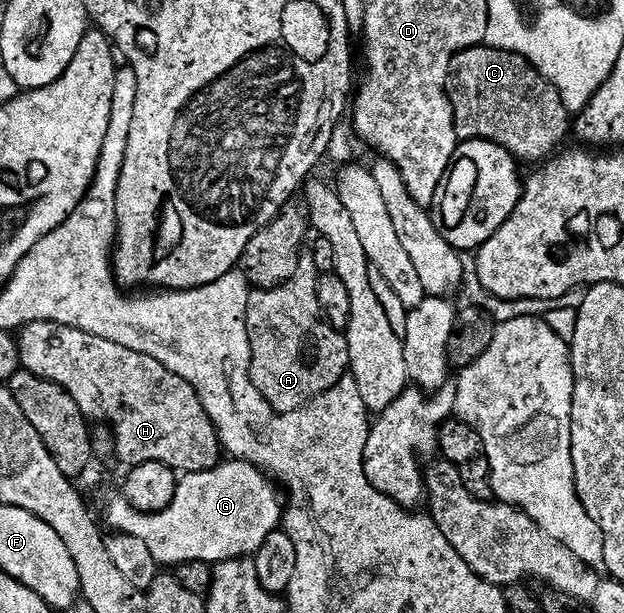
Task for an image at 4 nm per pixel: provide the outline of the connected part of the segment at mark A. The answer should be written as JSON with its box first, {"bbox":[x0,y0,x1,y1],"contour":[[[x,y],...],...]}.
{"bbox":[245,287,351,413],"contour":[[[281,287],[250,292],[245,316],[251,343],[249,377],[276,413],[302,409],[314,397],[335,387],[351,369],[344,332],[334,329],[316,312],[297,313],[285,292]]]}

